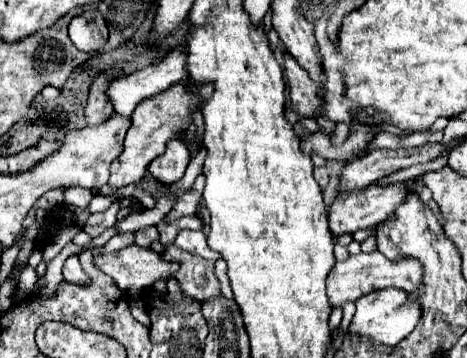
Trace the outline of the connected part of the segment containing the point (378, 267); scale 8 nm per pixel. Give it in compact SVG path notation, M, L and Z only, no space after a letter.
M381 252L373 254L357 254L349 256L345 262L337 262L329 276L327 276L327 296L331 308L341 308L345 302L355 302L357 298L381 290L381 288L403 288L405 292L413 292L415 288L421 286L421 276L423 276L423 266L413 260L413 258L401 258L399 262L387 260Z

